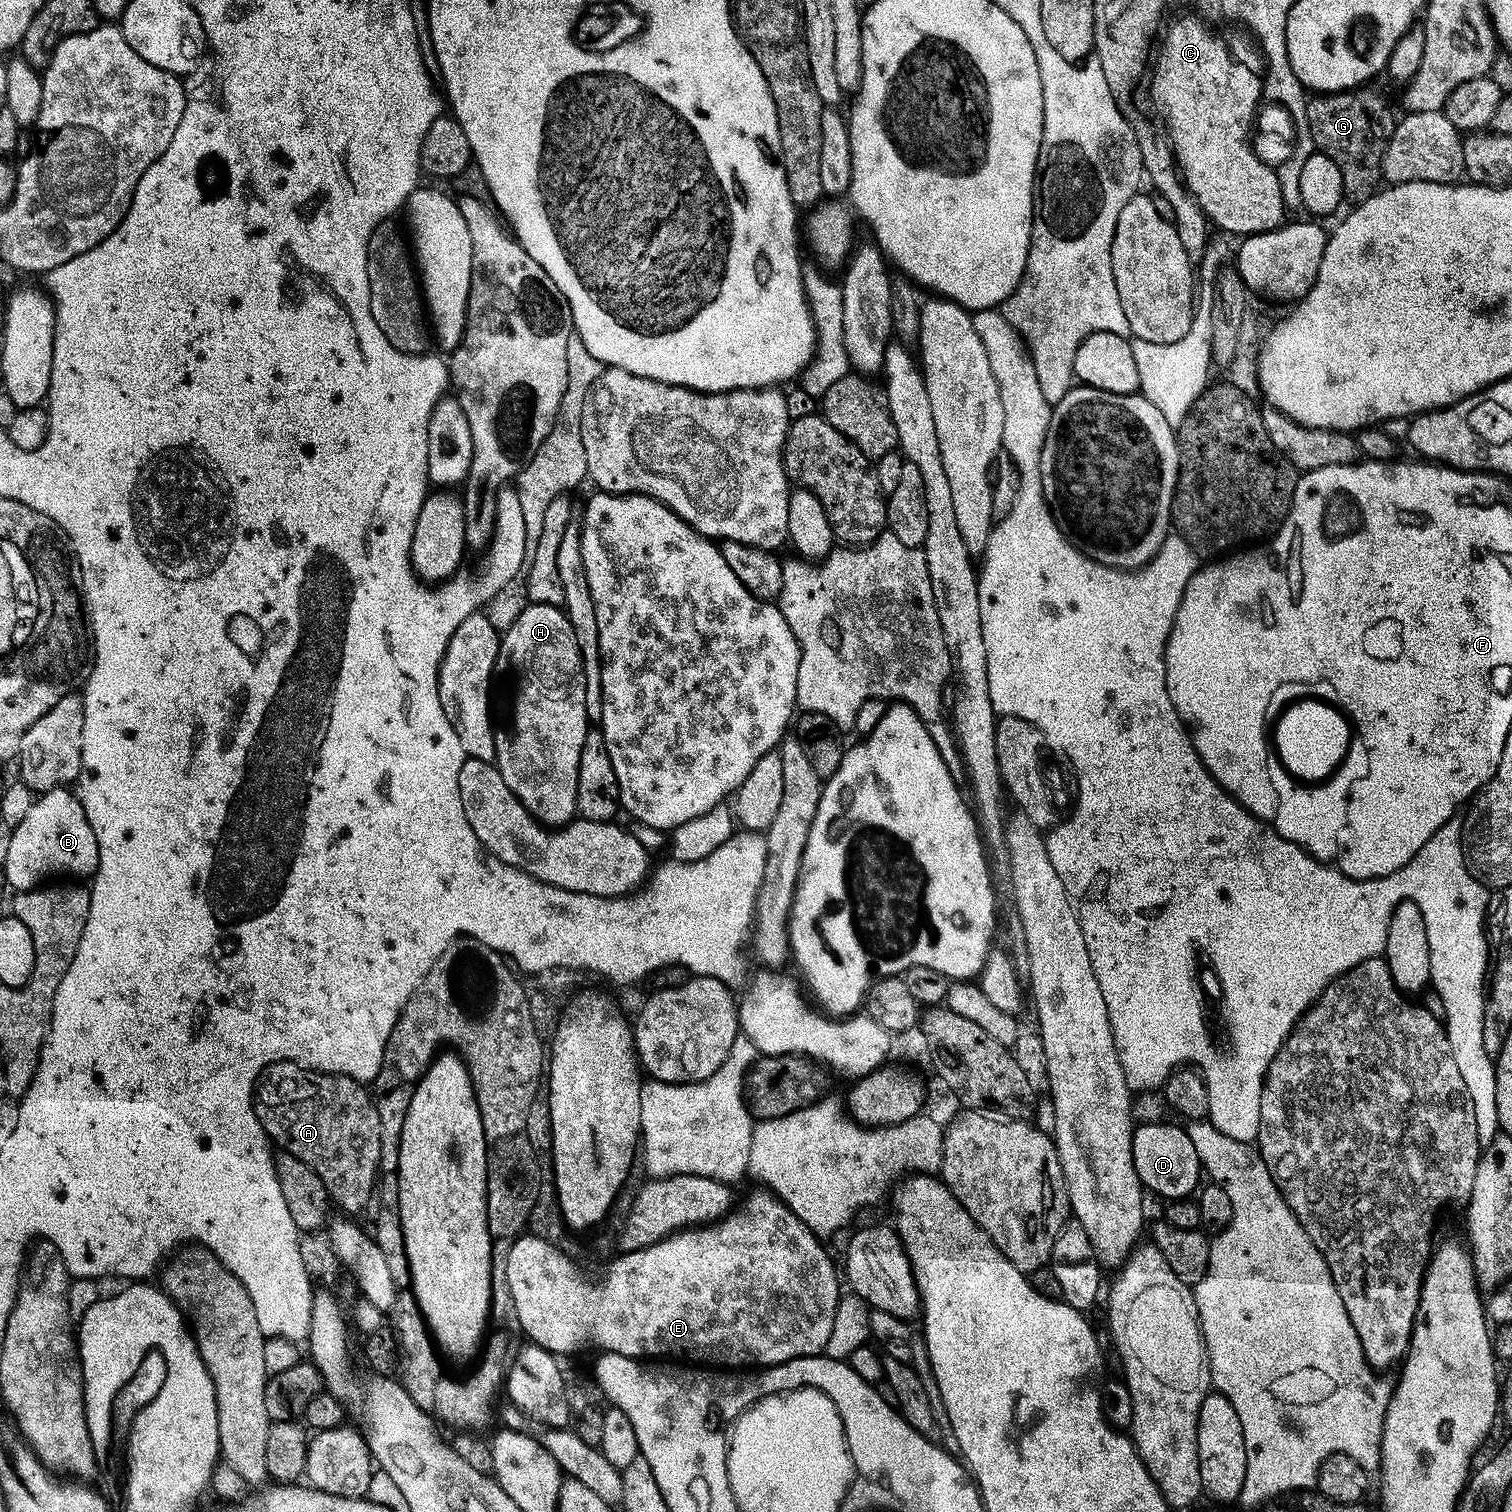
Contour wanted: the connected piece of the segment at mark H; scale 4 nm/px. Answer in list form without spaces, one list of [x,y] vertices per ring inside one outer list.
[[[529,603],[516,616],[516,621],[502,636],[502,652],[520,668],[520,689],[516,692],[516,705],[512,708],[512,733],[508,740],[497,739],[495,766],[502,774],[502,782],[526,806],[535,820],[552,830],[559,830],[572,823],[577,815],[578,778],[583,742],[590,729],[588,723],[588,687],[590,681],[584,671],[578,638],[570,626],[568,613],[554,604]]]

